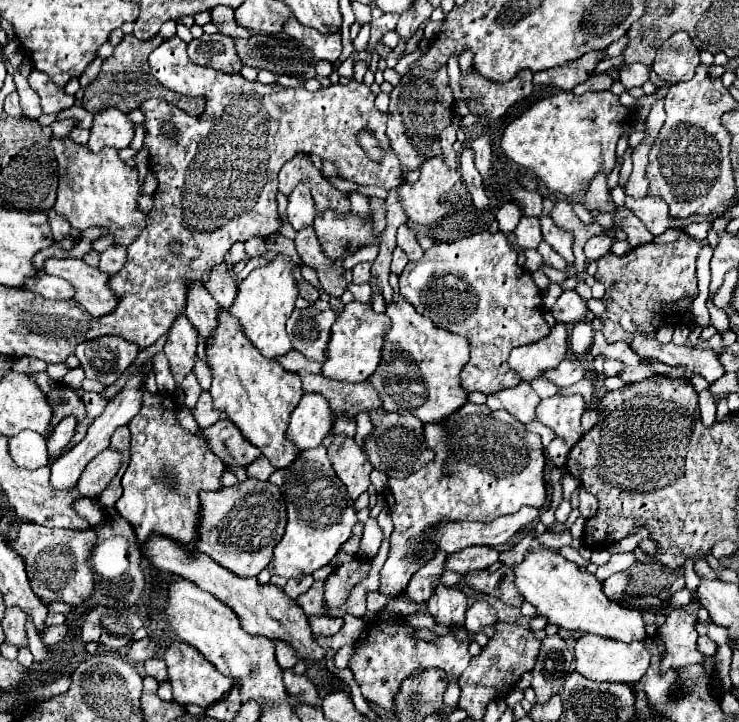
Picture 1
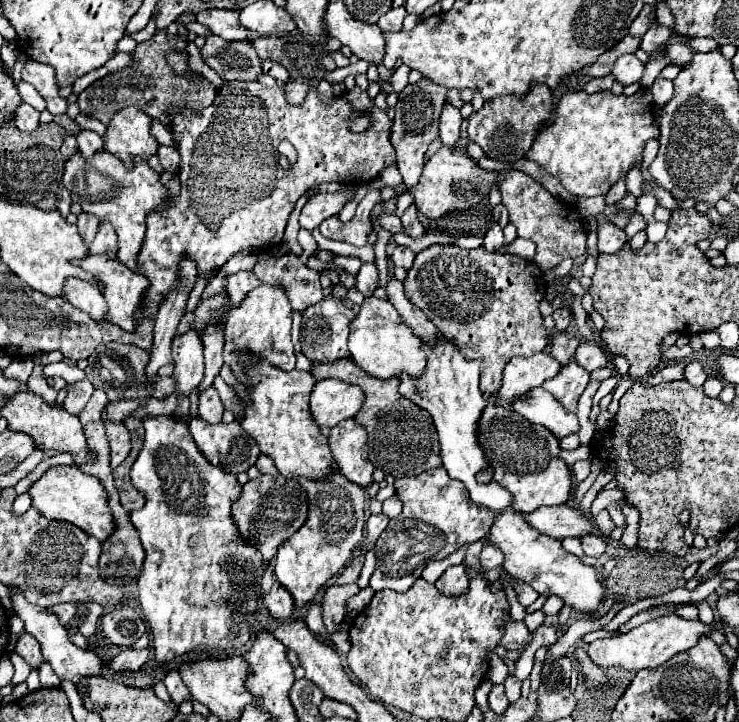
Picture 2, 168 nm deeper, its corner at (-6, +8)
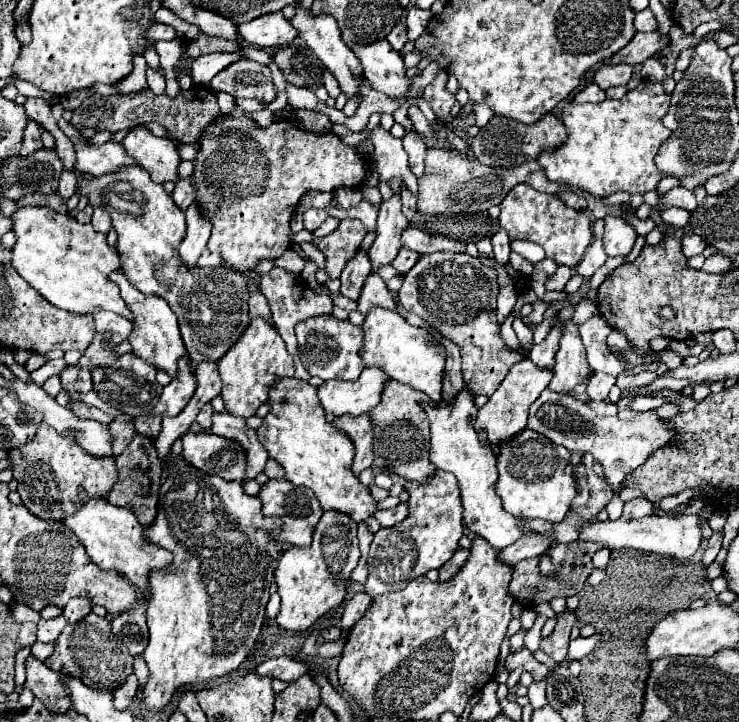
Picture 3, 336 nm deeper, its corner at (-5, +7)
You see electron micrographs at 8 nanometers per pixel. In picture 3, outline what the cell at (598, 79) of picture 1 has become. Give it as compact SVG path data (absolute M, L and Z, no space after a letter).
M596 83L588 85L586 89L582 89L582 91L574 97L574 101L578 101L578 103L600 103L600 101L604 101L604 99L606 99L606 93L600 91Z

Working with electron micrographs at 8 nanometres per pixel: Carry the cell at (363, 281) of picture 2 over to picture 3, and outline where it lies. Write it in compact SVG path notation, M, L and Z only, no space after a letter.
M370 273L366 277L366 283L364 283L360 299L358 299L358 311L364 315L364 313L368 313L368 309L372 305L380 305L380 307L392 309L392 311L398 309L398 305L394 303L392 293L388 291L386 283L380 279L378 273Z

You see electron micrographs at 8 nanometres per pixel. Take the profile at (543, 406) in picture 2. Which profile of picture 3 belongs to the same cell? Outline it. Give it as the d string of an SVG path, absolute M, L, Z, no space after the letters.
M544 389L542 395L532 403L528 415L528 427L570 451L580 451L580 453L590 451L594 459L604 465L606 479L614 489L620 489L626 473L642 465L652 451L674 441L674 431L670 431L668 425L656 415L644 413L634 421L620 421L618 417L598 417L582 401L570 395L554 393L550 389Z

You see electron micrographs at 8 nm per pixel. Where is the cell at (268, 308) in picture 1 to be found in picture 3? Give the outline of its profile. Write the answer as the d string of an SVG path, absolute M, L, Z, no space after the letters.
M254 317L250 325L242 333L242 337L224 353L218 361L220 377L222 377L222 399L226 409L236 417L250 417L256 409L266 403L268 387L278 377L292 377L294 375L294 361L286 351L286 345L270 319Z

